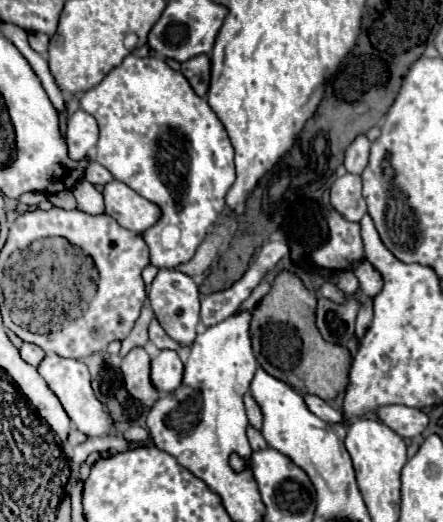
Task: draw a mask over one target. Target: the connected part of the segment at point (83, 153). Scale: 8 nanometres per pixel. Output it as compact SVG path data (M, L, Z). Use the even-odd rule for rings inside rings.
M76 110L68 118L68 126L66 126L68 156L80 162L88 156L88 152L96 146L96 142L98 142L98 122L88 112Z

